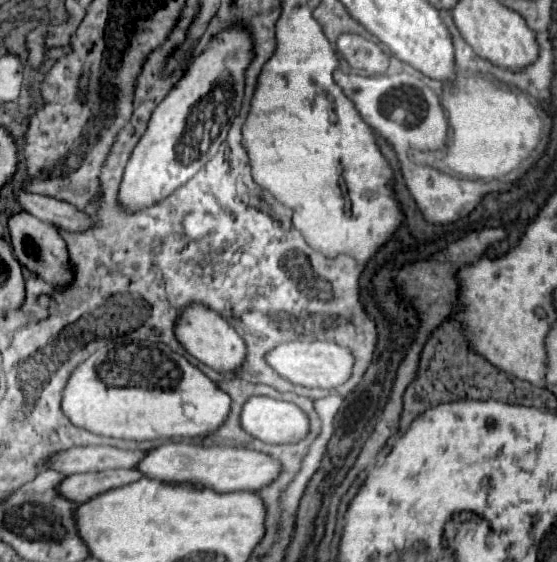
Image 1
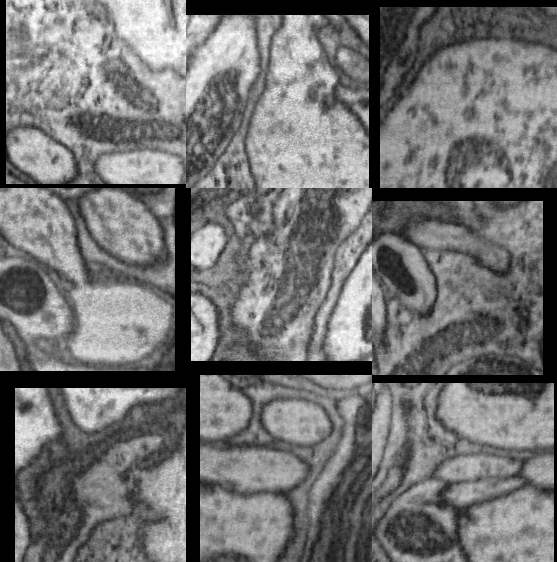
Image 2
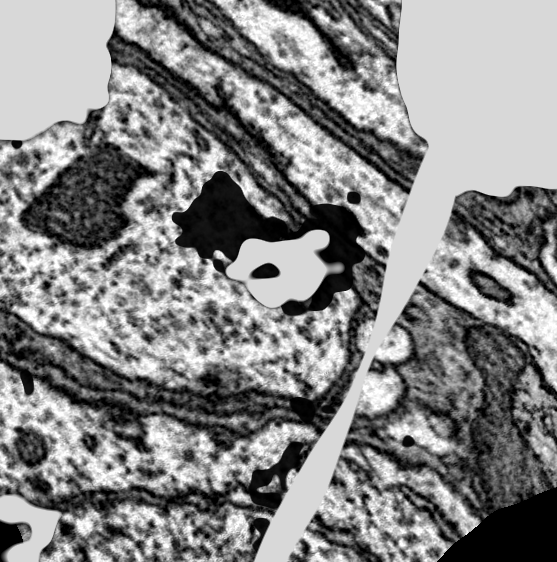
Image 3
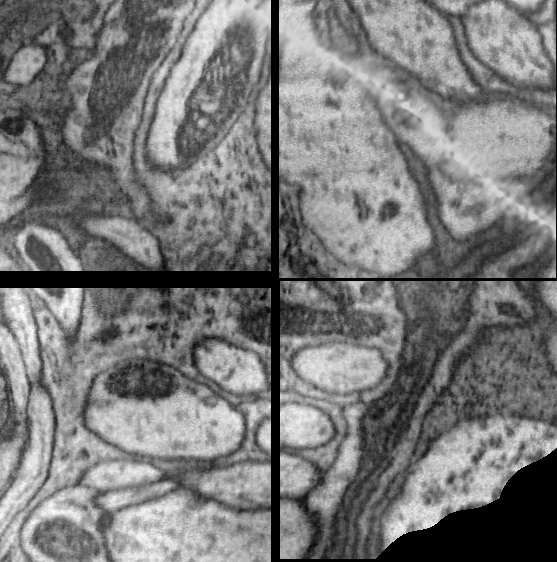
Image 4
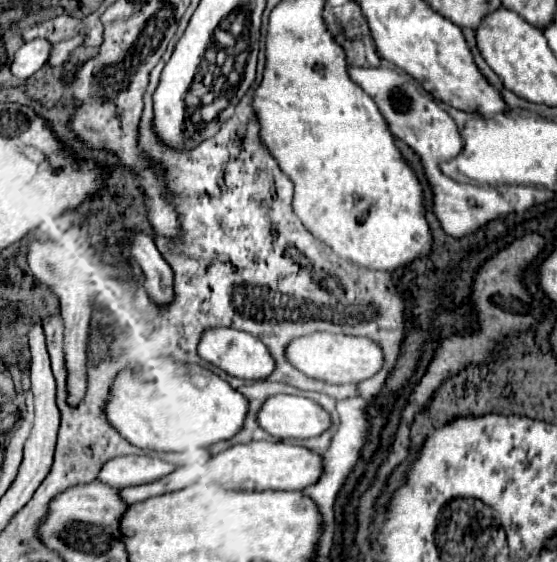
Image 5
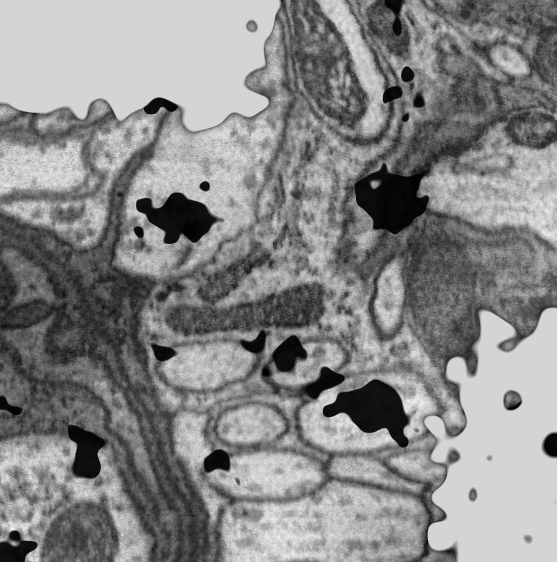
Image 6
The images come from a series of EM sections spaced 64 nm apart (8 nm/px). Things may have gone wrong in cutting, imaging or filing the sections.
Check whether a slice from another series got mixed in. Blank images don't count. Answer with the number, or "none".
3

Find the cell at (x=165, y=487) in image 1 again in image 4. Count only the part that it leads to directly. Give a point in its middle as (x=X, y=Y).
(x=188, y=545)

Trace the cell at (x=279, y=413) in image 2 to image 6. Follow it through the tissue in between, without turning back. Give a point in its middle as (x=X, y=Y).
(x=253, y=425)

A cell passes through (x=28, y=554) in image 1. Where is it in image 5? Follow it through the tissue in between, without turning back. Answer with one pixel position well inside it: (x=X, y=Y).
(x=82, y=524)

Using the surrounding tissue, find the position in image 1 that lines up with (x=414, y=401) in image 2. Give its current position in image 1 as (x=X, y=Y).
(x=47, y=393)

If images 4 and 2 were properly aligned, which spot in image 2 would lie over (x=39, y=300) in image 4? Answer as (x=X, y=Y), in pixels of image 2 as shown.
(x=395, y=300)

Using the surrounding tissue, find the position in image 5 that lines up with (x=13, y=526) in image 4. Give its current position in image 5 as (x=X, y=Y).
(x=17, y=520)

